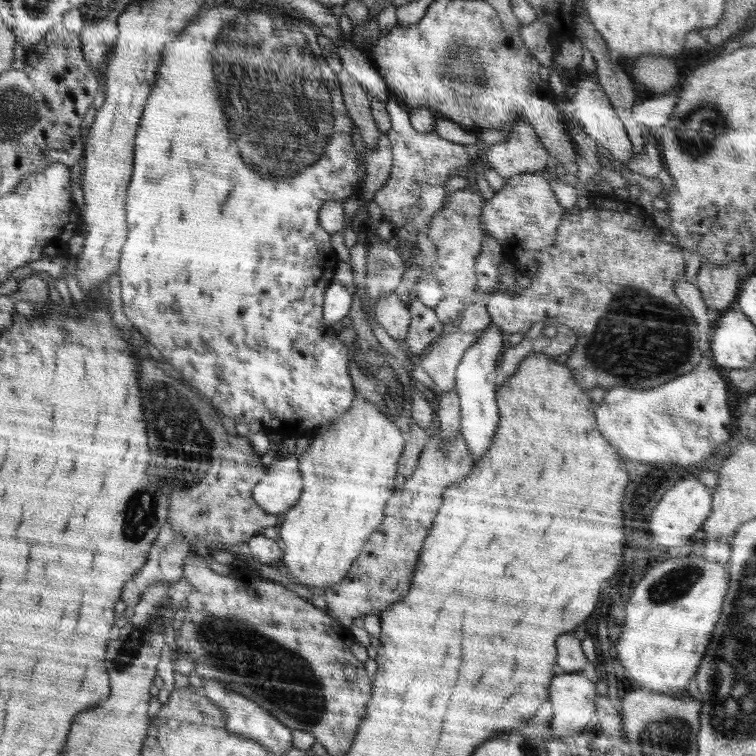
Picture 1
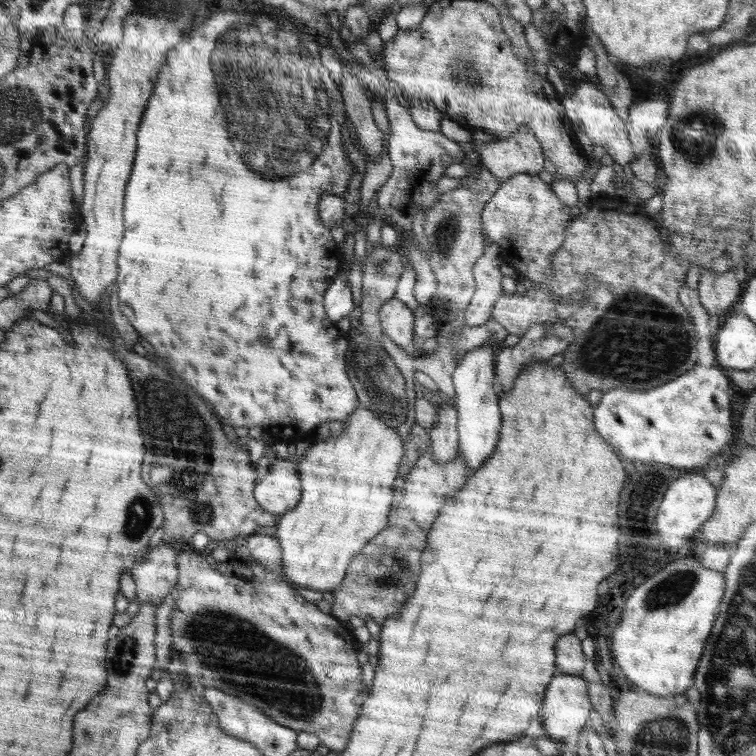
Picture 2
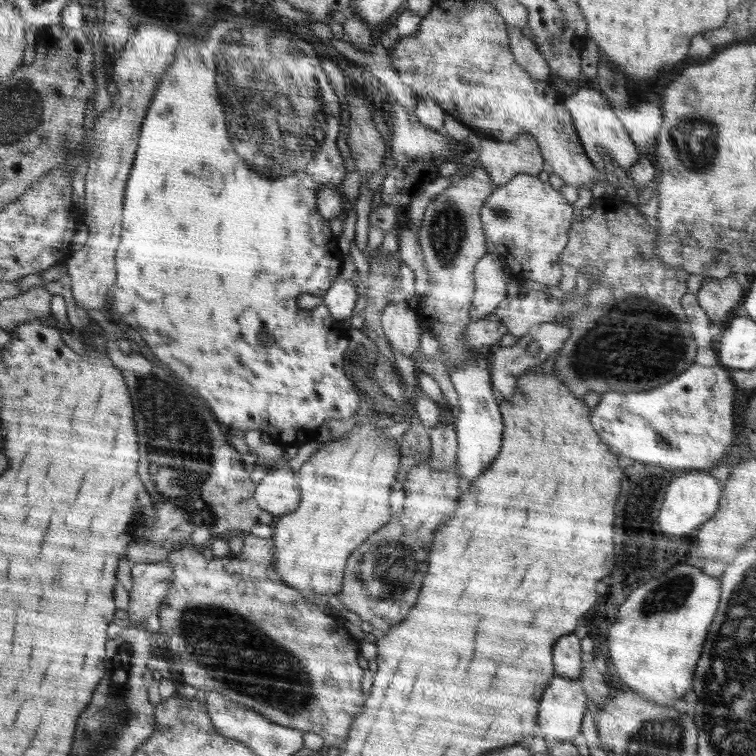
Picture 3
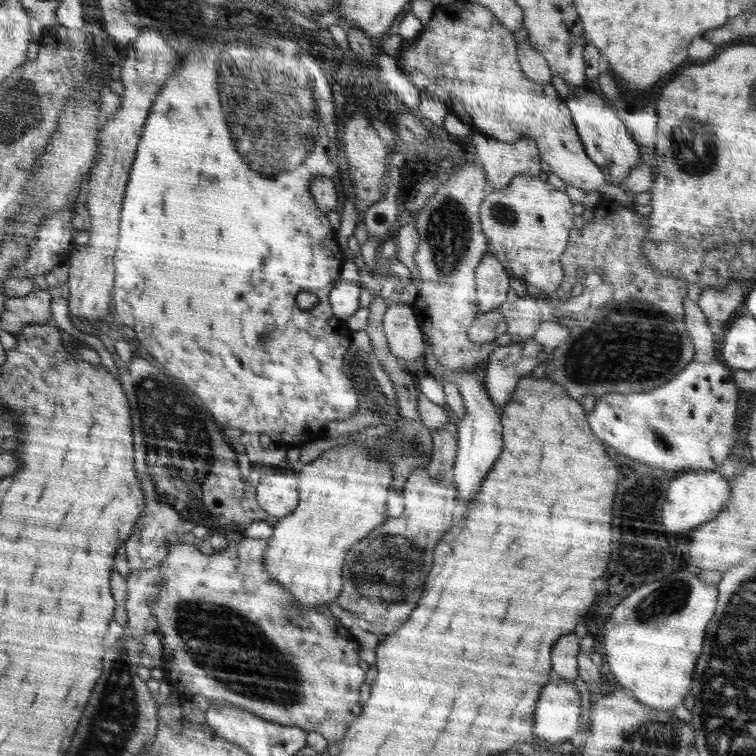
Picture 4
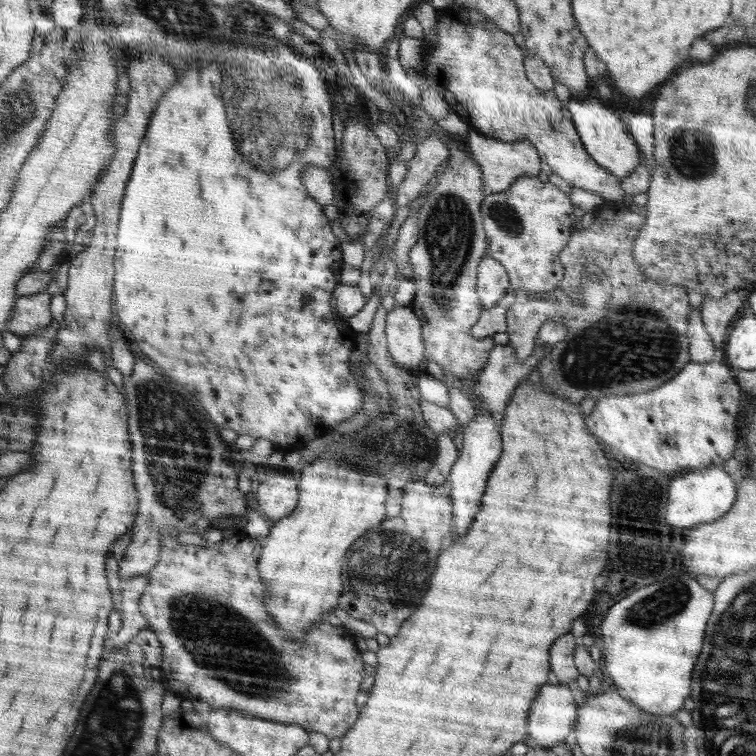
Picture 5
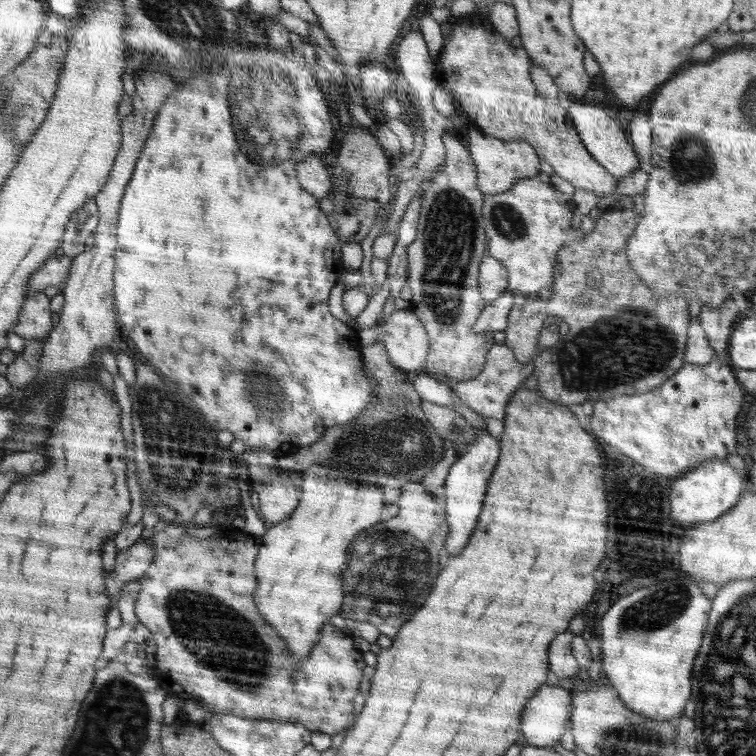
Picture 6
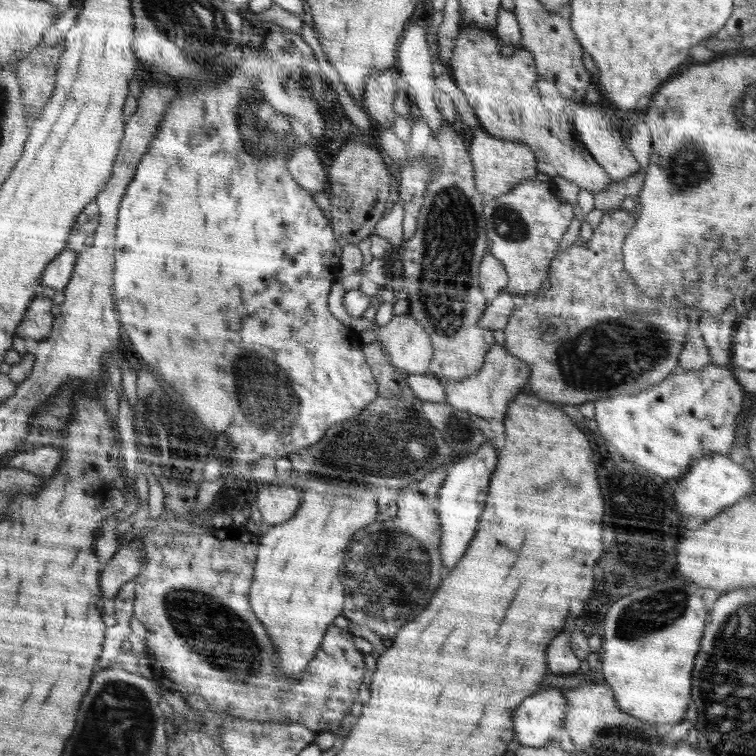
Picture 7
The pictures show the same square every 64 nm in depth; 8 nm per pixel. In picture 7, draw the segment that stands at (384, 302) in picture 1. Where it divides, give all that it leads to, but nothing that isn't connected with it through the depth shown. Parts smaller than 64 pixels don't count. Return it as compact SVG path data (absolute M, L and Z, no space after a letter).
M410 314L393 315L386 325L376 327L366 334L365 339L380 342L392 365L407 374L430 374L429 364L434 353L430 337L422 325Z

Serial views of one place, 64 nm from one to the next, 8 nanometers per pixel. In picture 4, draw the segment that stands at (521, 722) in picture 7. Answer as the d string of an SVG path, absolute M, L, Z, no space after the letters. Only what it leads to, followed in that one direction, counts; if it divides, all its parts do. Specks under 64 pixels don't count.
M558 680L544 686L534 709L533 736L542 745L568 741L580 729L580 693L572 681Z

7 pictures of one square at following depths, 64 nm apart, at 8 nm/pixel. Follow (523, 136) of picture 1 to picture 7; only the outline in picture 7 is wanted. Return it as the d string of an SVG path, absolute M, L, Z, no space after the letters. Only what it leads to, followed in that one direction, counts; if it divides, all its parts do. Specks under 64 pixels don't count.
M483 130L474 131L470 144L470 160L475 170L475 187L485 202L512 190L517 184L534 179L537 173L537 158L527 144L501 140Z

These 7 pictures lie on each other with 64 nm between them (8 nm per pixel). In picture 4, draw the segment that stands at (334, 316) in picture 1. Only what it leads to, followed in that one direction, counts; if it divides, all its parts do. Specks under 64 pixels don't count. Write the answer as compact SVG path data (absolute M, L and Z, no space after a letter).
M338 279L328 295L334 316L343 323L360 308L360 285L356 281Z

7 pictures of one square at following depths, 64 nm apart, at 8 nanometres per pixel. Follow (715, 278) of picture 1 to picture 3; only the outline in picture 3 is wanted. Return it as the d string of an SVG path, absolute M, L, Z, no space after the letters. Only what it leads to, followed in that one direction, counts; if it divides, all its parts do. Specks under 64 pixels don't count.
M730 275L725 279L704 281L696 294L699 305L704 309L711 322L723 328L729 320L730 312L738 306L746 291Z

